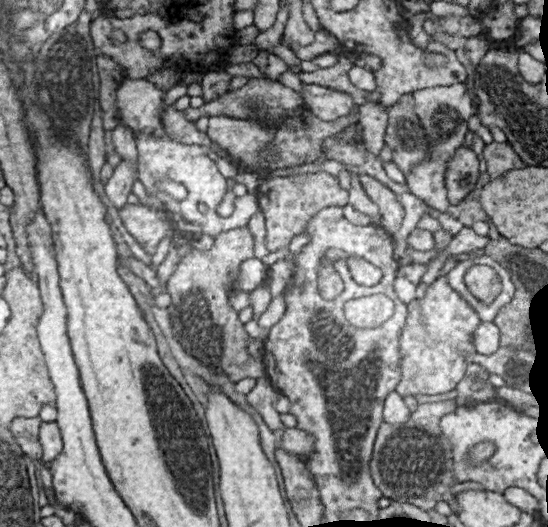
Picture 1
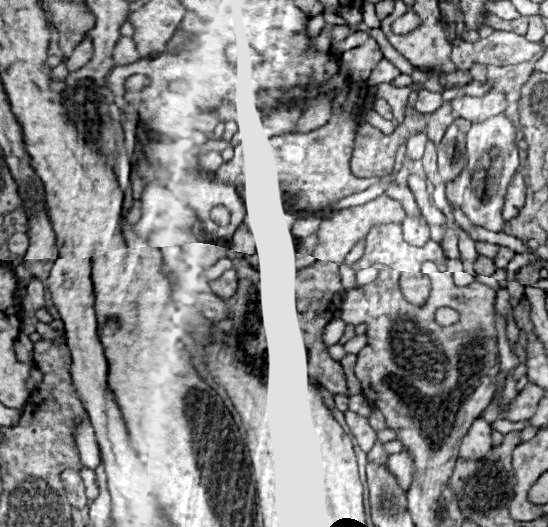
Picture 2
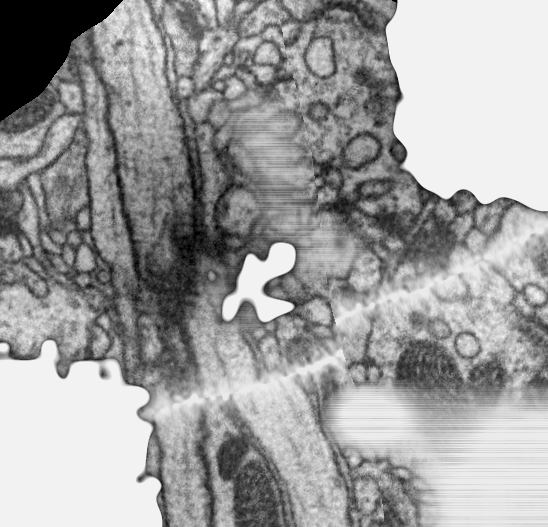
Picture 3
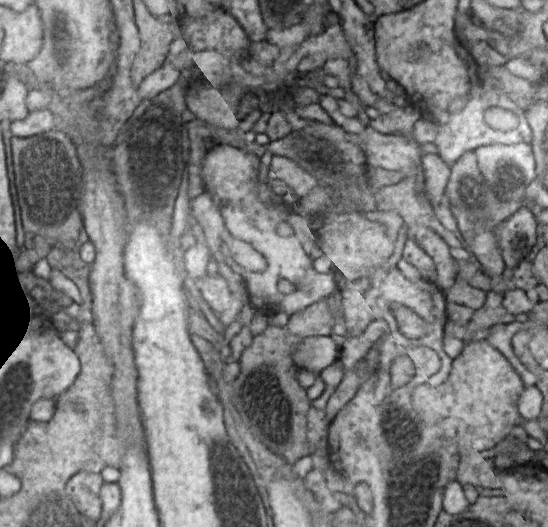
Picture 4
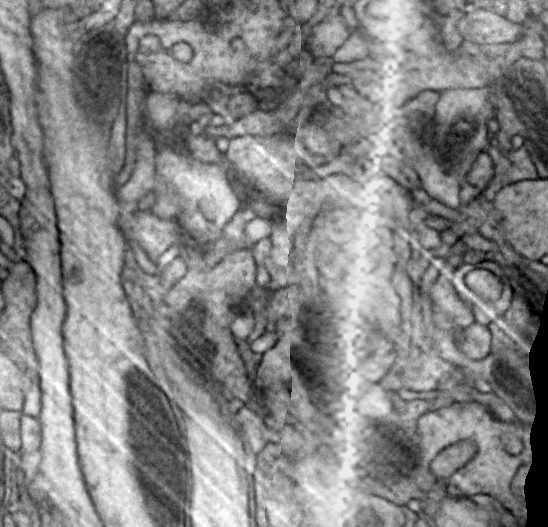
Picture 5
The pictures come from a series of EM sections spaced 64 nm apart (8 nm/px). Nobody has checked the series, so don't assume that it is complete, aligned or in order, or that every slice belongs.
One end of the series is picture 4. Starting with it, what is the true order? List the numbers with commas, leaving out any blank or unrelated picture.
4, 1, 5, 2, 3

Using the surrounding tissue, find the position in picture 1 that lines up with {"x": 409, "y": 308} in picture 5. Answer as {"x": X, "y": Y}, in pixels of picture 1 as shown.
{"x": 415, "y": 313}

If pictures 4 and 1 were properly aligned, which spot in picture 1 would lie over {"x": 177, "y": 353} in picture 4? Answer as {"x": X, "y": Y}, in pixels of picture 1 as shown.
{"x": 105, "y": 288}

